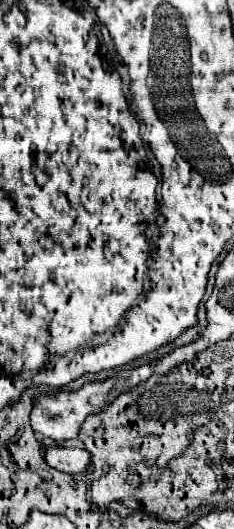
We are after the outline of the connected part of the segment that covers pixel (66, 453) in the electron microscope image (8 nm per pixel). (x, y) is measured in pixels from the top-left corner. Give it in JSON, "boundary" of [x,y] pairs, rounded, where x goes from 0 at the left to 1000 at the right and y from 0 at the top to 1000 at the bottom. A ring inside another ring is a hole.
{"boundary":[[[209,847],[192,854],[192,873],[286,896],[355,896],[355,888],[389,881],[389,858],[338,847]]]}

